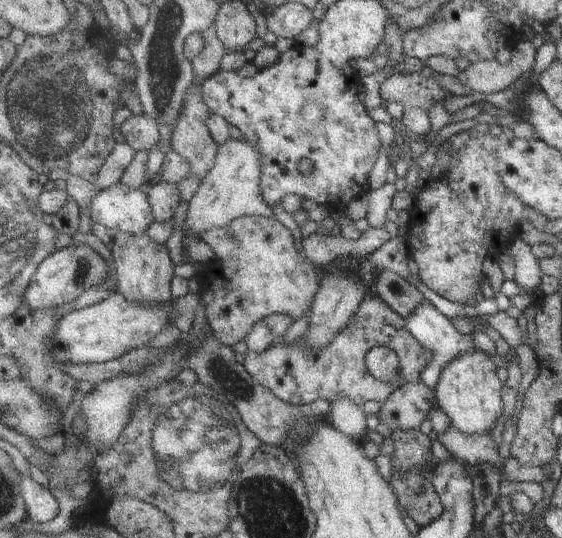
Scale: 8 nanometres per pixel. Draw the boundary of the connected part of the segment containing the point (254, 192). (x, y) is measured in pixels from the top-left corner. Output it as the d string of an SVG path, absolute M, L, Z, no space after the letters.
M231 139L220 145L215 168L204 178L199 192L192 198L186 224L183 227L185 242L190 233L205 234L208 230L228 227L234 220L247 215L263 215L277 220L262 191L264 178L260 152L247 139Z

